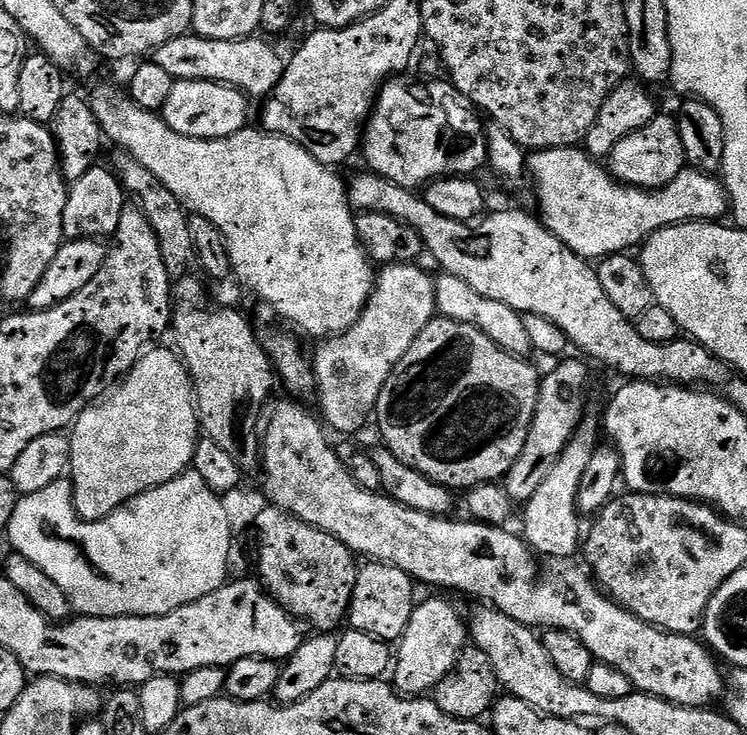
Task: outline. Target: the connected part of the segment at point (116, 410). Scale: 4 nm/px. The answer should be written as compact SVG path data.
M153 347L107 399L89 406L72 425L72 505L84 520L105 520L138 494L189 471L201 436L187 368L175 351Z

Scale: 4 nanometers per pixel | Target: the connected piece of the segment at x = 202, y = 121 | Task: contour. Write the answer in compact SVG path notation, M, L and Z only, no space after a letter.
M178 80L172 85L162 115L170 130L186 138L213 140L226 138L246 127L249 123L248 104L249 97L228 84L215 84L213 80Z

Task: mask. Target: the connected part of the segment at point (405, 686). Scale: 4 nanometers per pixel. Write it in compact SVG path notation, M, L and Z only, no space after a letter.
M421 599L413 607L410 626L406 626L404 635L400 637L398 651L394 656L394 676L396 672L394 687L401 696L409 698L420 698L425 694L431 693L435 689L436 684L442 682L446 678L446 674L450 674L450 670L460 660L460 656L464 653L464 649L470 640L469 625L466 623L466 620L460 617L459 610L450 601L423 600Z

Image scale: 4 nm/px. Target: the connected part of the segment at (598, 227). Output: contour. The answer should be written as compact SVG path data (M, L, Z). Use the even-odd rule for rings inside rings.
M580 146L533 151L528 156L528 176L531 183L532 180L536 183L536 200L540 203L539 215L542 217L544 227L553 232L571 252L578 253L589 262L639 249L648 237L663 228L675 224L720 222L730 212L724 181L715 175L686 166L680 171L678 178L674 178L674 182L661 188L651 190L629 188L628 185L617 182L603 163L597 162Z

